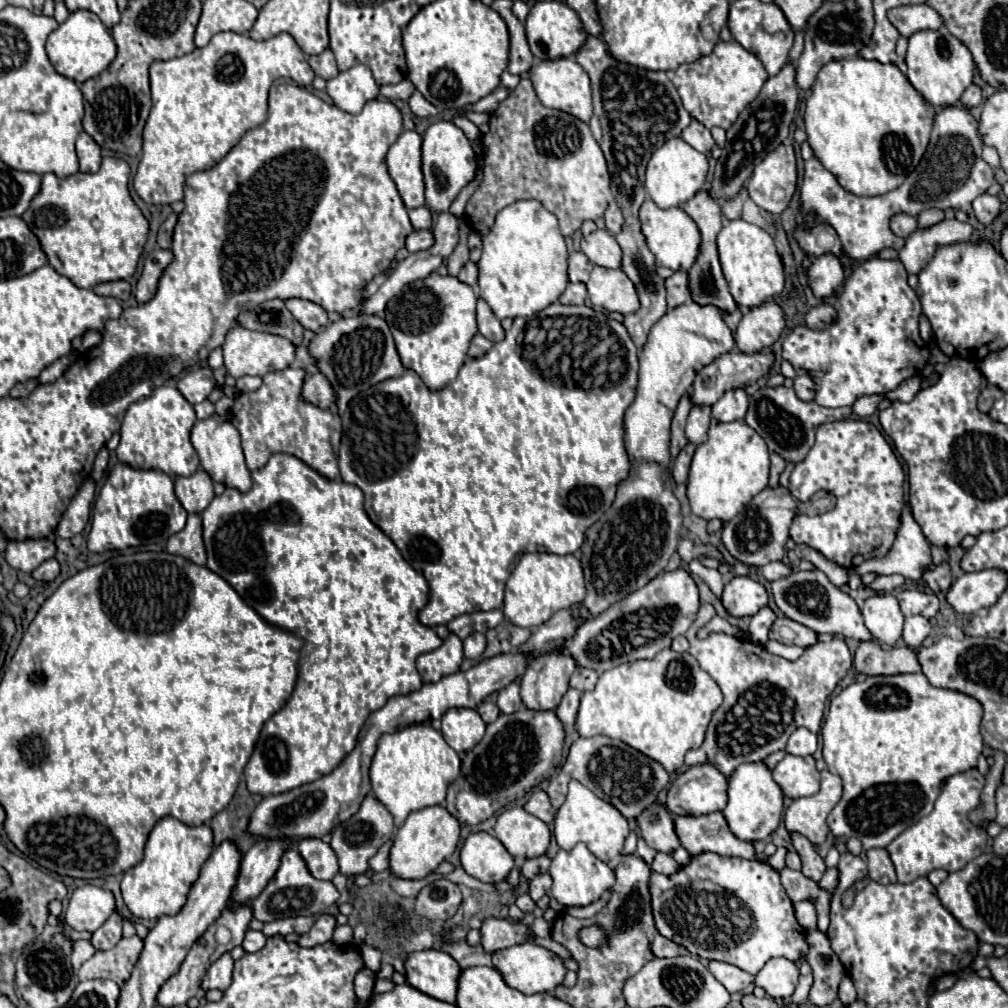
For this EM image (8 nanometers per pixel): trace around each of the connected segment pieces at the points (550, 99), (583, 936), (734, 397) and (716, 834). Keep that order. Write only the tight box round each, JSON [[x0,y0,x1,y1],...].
[[528,56,592,122],[580,926,604,946],[712,388,748,422],[674,812,754,858]]

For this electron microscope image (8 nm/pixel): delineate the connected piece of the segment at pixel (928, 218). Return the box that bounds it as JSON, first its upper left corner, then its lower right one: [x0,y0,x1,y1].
[918,208,944,228]

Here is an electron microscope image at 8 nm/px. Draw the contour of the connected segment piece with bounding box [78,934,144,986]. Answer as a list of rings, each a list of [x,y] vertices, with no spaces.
[[[136,934],[130,938],[122,938],[114,948],[96,952],[88,962],[84,962],[82,968],[78,970],[78,978],[80,980],[92,980],[92,978],[114,980],[116,984],[124,986],[132,974],[132,968],[142,948],[144,948],[144,942]]]

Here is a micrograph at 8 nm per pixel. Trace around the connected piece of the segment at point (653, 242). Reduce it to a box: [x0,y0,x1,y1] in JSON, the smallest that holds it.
[640,200,700,270]

